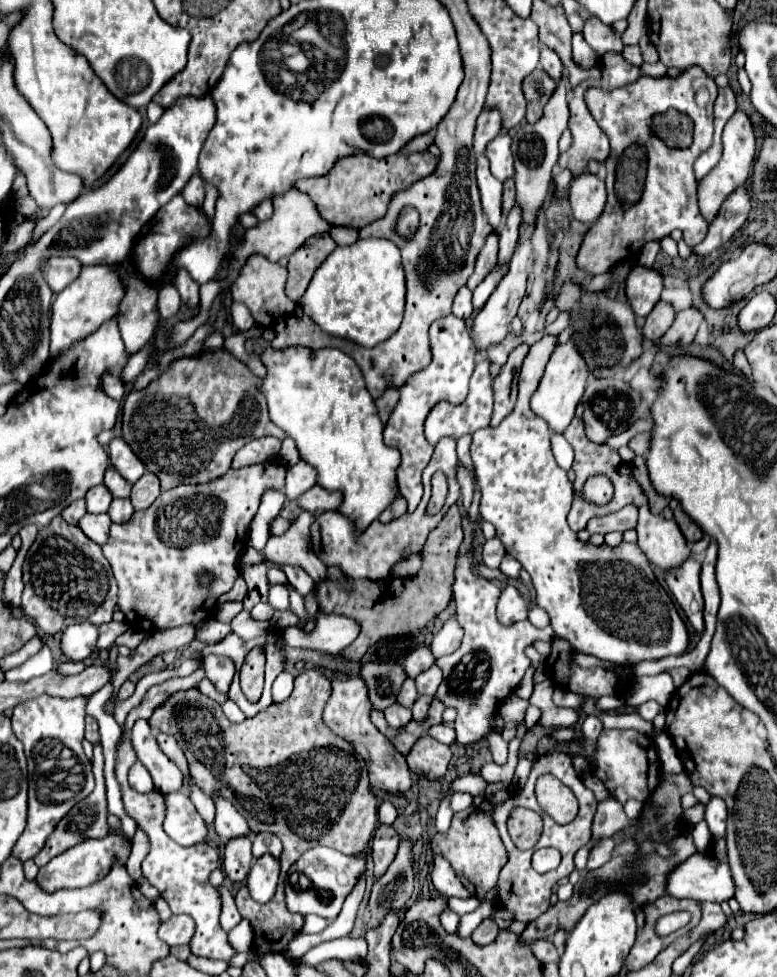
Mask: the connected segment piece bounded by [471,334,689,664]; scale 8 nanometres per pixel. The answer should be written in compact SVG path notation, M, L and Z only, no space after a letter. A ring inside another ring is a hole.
M547 334L543 336L539 342L535 342L523 362L523 368L521 368L521 376L519 376L519 398L517 398L517 406L515 410L497 426L497 428L481 428L473 434L473 442L471 442L471 460L473 460L473 468L475 468L475 476L477 476L477 488L481 492L481 502L479 502L479 514L485 522L491 522L495 528L497 528L497 538L503 542L507 554L511 554L513 558L517 558L521 562L521 566L529 572L531 576L531 582L533 582L533 588L535 588L535 602L547 610L549 618L551 618L551 626L555 630L555 636L559 638L565 638L571 642L571 646L577 650L577 652L583 652L583 654L591 654L591 656L597 656L601 660L609 660L613 664L637 664L641 660L655 660L655 658L663 658L663 656L669 656L669 654L683 654L685 648L687 648L687 628L685 628L685 622L681 620L679 616L679 610L675 608L673 600L669 598L669 594L663 590L663 586L657 582L653 570L651 570L651 564L647 562L645 554L639 550L637 544L629 544L629 542L621 542L619 546L611 548L607 544L601 544L601 546L593 546L591 542L581 542L577 538L577 534L567 526L567 512L571 508L571 500L573 500L573 484L569 482L567 478L567 472L561 470L551 454L551 446L549 446L549 434L551 430L547 428L547 422L537 416L531 406L529 406L529 400L531 396L535 394L541 378L543 378L543 372L545 372L545 366L549 362L549 354L557 348L557 336L555 334Z

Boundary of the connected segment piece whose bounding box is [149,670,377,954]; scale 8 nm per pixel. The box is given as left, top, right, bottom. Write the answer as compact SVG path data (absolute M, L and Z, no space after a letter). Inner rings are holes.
M309 670L295 676L295 688L287 700L273 702L271 706L267 706L267 710L261 710L257 716L247 718L241 724L231 724L221 712L221 706L211 698L199 694L199 690L195 688L173 694L149 718L149 724L159 732L175 736L189 762L191 776L205 792L211 794L213 790L219 790L227 800L231 800L239 814L245 816L253 834L273 832L282 842L280 875L275 896L267 904L259 904L251 898L247 886L241 886L235 894L235 904L241 918L247 918L253 926L255 954L283 954L287 950L287 944L303 930L305 918L301 914L291 914L285 906L287 870L301 858L301 854L313 846L335 848L343 854L359 854L369 846L377 824L377 796L373 794L365 760L349 742L327 730L321 720L321 712L329 694L329 678L325 678L319 670Z

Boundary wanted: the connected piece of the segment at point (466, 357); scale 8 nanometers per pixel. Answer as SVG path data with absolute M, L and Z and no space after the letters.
M449 314L433 322L429 336L431 336L433 360L425 370L421 370L419 374L413 374L413 378L409 378L407 384L399 390L401 392L399 404L395 406L383 432L385 444L401 452L401 464L397 468L397 488L399 488L399 494L409 504L409 512L415 510L415 506L419 504L423 496L421 472L429 464L433 454L433 446L423 436L425 418L431 412L431 408L441 400L451 404L461 404L467 398L469 376L471 376L471 370L475 368L475 350L471 348L471 336L461 318Z

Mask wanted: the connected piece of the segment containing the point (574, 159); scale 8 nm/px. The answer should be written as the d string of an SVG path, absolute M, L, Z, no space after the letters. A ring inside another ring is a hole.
M583 80L569 92L569 130L573 142L569 150L559 156L559 166L571 170L573 176L583 174L589 160L605 160L609 157L609 140L583 102L585 88L589 88L589 84Z

